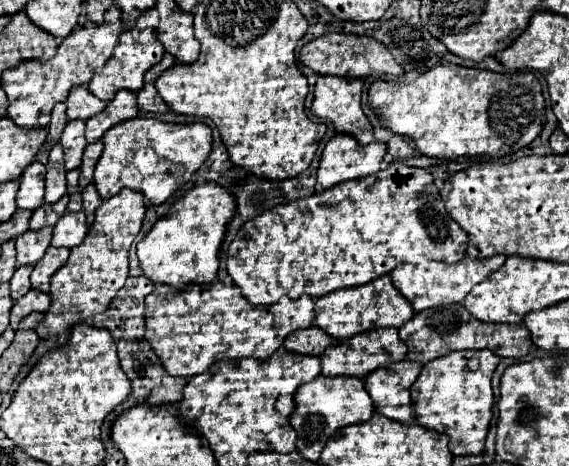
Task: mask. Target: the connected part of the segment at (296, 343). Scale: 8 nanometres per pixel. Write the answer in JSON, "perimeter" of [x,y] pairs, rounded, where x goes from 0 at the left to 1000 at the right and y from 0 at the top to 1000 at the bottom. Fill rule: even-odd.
{"perimeter":[[[548,697],[541,706],[527,706],[527,710],[517,710],[513,719],[506,719],[506,727],[499,732],[499,745],[506,753],[531,758],[531,762],[566,762],[569,749],[587,736],[598,736],[598,732],[591,723],[573,719],[562,702]]]}

